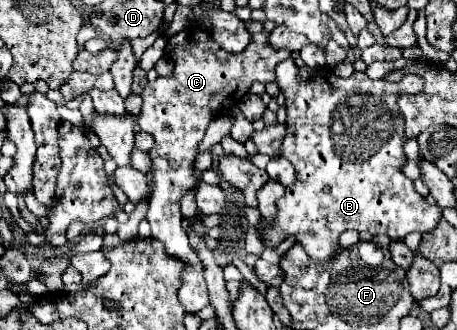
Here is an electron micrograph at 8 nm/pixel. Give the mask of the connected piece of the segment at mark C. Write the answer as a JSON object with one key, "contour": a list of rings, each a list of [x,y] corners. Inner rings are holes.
{"contour":[[[245,22],[251,40],[247,48],[239,54],[225,52],[213,38],[197,26],[187,26],[179,34],[167,38],[167,54],[173,60],[173,73],[169,77],[158,77],[143,90],[143,108],[139,114],[141,130],[155,138],[155,148],[151,150],[153,160],[153,196],[149,200],[147,220],[151,224],[151,236],[161,240],[165,252],[183,264],[189,264],[181,274],[179,302],[185,312],[199,312],[209,304],[209,292],[203,276],[203,262],[197,250],[189,244],[187,232],[181,228],[179,202],[183,194],[197,186],[193,174],[193,162],[197,158],[197,146],[205,136],[209,122],[227,108],[239,104],[239,100],[249,92],[253,82],[275,82],[277,62],[291,56],[287,48],[273,48],[269,44],[269,32],[261,22]],[[183,132],[183,138],[177,138]]]}

